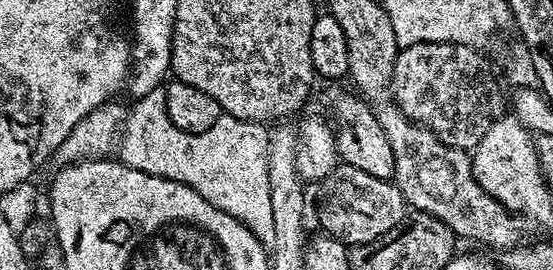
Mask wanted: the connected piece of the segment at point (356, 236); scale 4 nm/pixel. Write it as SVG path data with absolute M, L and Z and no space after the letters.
M340 162L326 179L319 181L320 205L316 212L320 215L319 226L325 233L347 246L374 242L374 238L382 238L386 230L394 230L398 222L406 215L404 195L400 187L392 180L374 178L374 174L366 174L366 170L358 170L358 166Z

